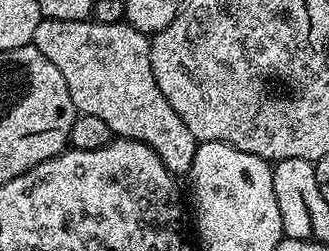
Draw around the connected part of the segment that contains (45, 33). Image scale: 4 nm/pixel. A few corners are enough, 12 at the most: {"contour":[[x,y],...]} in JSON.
{"contour":[[43,20],[32,44],[78,113],[175,175],[199,142],[122,21]]}

